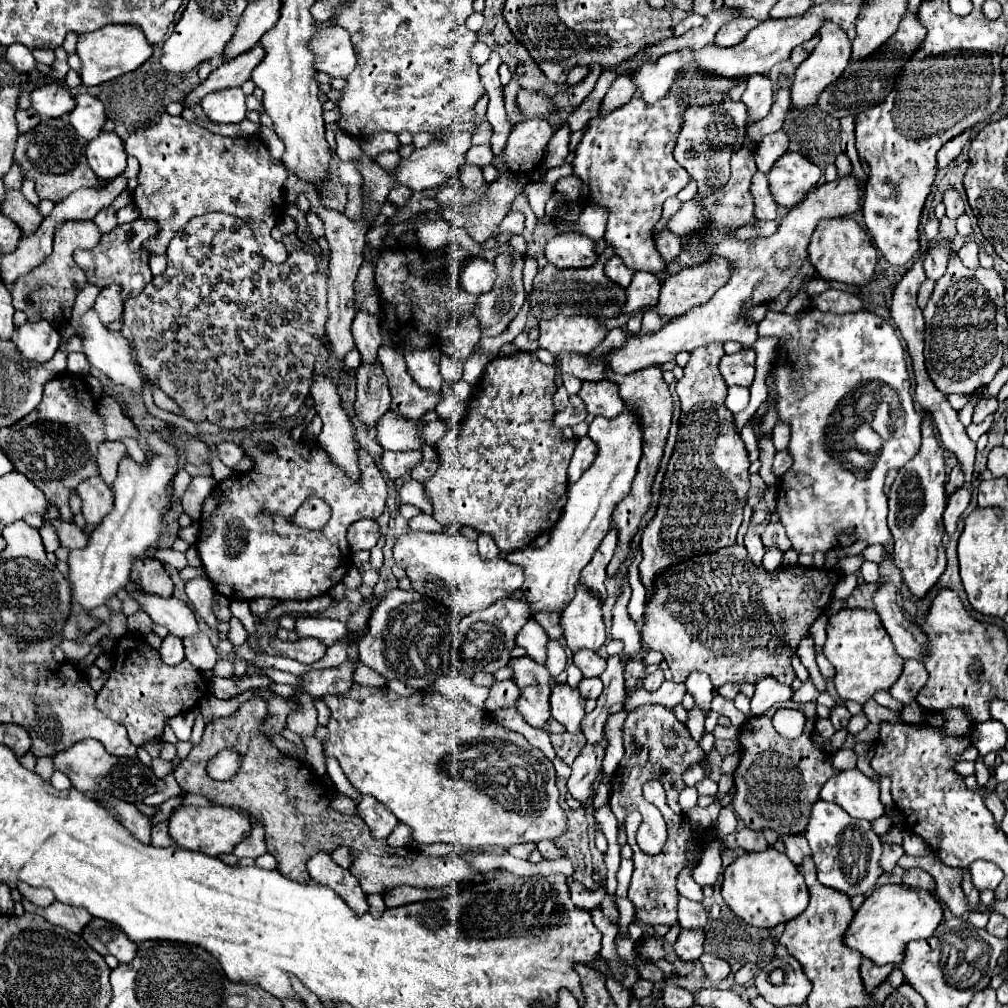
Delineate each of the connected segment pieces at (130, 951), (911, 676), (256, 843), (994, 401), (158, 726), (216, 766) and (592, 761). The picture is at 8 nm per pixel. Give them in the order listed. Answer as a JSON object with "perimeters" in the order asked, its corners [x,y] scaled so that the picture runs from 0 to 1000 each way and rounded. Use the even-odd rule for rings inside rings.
{"perimeters":[[[[91,912],[81,922],[81,932],[101,949],[113,947],[119,955],[129,955],[137,943],[135,936],[131,936],[115,918],[103,912]]],[[[899,654],[895,670],[891,672],[889,680],[885,680],[883,689],[893,697],[903,697],[911,689],[911,686],[919,680],[919,676],[921,676],[921,666],[917,664],[917,658]]],[[[248,809],[250,814],[250,826],[244,834],[240,834],[236,840],[232,840],[232,848],[234,850],[258,850],[264,846],[264,838],[262,838],[262,818],[258,816],[258,813],[254,813],[252,809]]],[[[972,386],[970,390],[964,392],[966,400],[966,420],[974,420],[980,412],[988,410],[990,406],[990,394],[978,394],[976,386]]],[[[125,628],[115,638],[113,662],[109,666],[109,674],[103,678],[95,691],[95,701],[111,715],[123,719],[133,739],[141,739],[143,735],[157,733],[165,713],[194,701],[202,689],[206,689],[206,678],[188,656],[183,654],[175,662],[163,660],[155,644],[149,644],[145,636],[133,628]],[[127,654],[133,656],[127,660]]],[[[222,743],[212,753],[206,755],[206,769],[210,769],[212,773],[222,775],[222,773],[232,771],[236,759],[238,759],[238,749],[228,745],[228,743]]],[[[595,735],[593,739],[581,739],[577,747],[571,751],[571,755],[567,757],[567,769],[563,771],[562,781],[569,793],[579,795],[581,791],[585,791],[587,777],[597,761],[599,741],[601,741],[601,735]]]]}

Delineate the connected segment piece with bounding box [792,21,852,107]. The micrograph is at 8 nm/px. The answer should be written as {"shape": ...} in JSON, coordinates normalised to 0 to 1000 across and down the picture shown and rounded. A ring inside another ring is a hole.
{"shape":[[[817,21],[815,29],[813,29],[813,43],[806,49],[804,57],[790,66],[790,72],[788,72],[790,78],[788,78],[788,84],[786,84],[786,102],[790,106],[808,104],[810,94],[817,86],[821,86],[825,80],[829,80],[829,76],[835,74],[843,57],[845,57],[845,41],[837,33],[837,29],[833,29],[831,25],[825,25],[823,21]]]}

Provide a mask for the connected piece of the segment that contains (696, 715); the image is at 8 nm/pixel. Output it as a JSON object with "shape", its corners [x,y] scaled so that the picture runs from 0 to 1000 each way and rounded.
{"shape":[[[688,701],[688,703],[683,705],[681,721],[685,723],[685,727],[687,727],[687,731],[688,731],[690,735],[694,735],[696,727],[698,727],[698,709],[700,709],[700,705],[694,703],[694,701]]]}

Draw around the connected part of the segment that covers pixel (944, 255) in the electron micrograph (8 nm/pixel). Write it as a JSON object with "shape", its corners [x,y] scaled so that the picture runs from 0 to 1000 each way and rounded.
{"shape":[[[935,237],[923,243],[923,251],[919,253],[919,259],[917,259],[917,269],[921,277],[931,279],[938,271],[940,251],[942,251],[942,237]]]}

